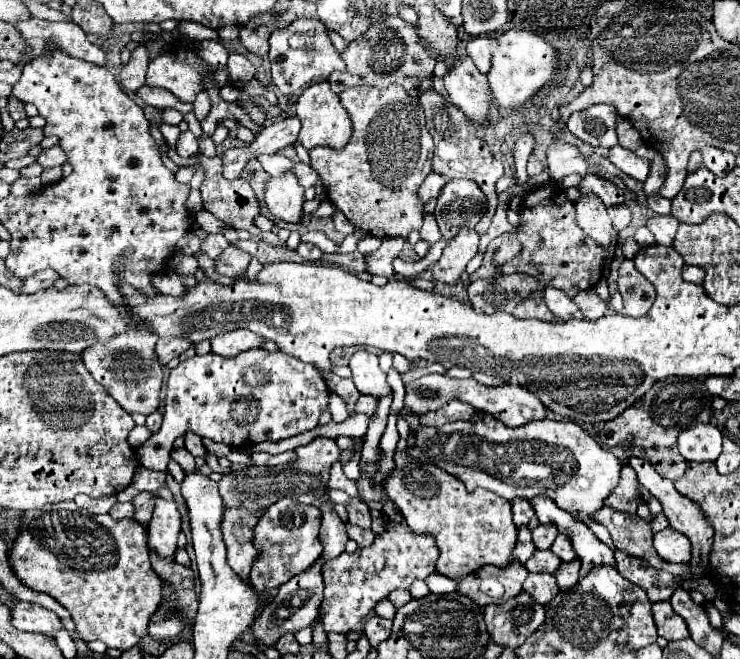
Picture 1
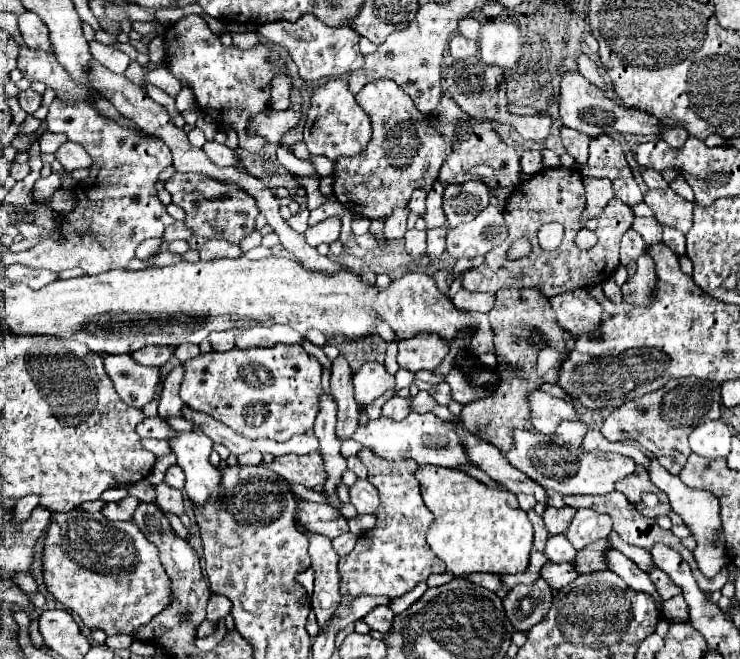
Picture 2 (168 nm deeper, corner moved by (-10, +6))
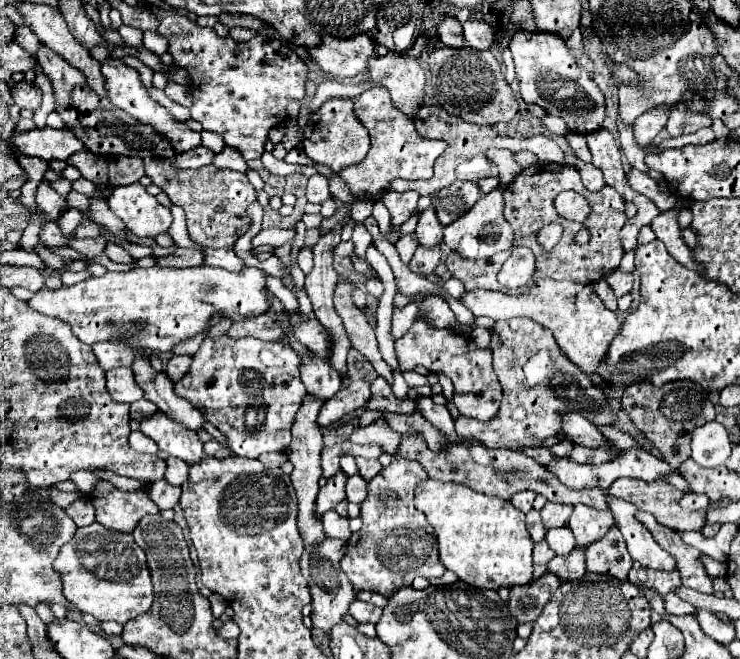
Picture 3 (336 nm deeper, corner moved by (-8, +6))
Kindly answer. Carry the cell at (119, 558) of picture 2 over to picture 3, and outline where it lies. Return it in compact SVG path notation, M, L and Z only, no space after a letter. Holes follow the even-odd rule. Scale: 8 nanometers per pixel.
M93 523L89 527L77 529L75 537L61 547L59 557L55 559L53 567L59 571L63 579L63 595L71 607L75 607L81 613L93 615L97 621L117 621L119 625L125 625L129 619L135 619L141 613L147 613L153 605L153 585L151 585L151 573L147 569L145 553L143 549L133 541L127 533L115 533L105 529L99 523Z

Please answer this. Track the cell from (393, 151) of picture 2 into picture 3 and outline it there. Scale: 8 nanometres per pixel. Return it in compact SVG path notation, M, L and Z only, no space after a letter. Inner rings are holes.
M373 87L361 93L355 99L353 113L357 113L359 121L367 127L371 137L371 149L361 163L343 169L339 175L359 199L375 199L381 191L385 191L387 183L397 177L429 179L433 175L433 165L437 157L441 157L441 153L447 149L447 143L421 137L413 125L413 119L405 117L405 113L401 113L393 105L389 91L385 87Z

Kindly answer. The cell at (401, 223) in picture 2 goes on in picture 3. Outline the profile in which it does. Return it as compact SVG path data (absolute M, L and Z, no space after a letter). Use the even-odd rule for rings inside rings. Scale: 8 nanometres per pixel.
M387 191L387 193L385 193L383 203L385 203L385 207L389 209L395 227L399 227L401 223L407 221L407 217L409 217L409 213L415 209L419 197L421 197L421 195L419 195L417 191L405 191L405 193Z

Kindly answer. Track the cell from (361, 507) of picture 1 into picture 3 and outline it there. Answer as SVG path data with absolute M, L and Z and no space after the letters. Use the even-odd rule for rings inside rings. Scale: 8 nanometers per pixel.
M359 475L347 477L345 493L347 493L347 501L351 501L351 503L361 503L361 501L367 497L367 481L365 481L363 477L359 477Z

